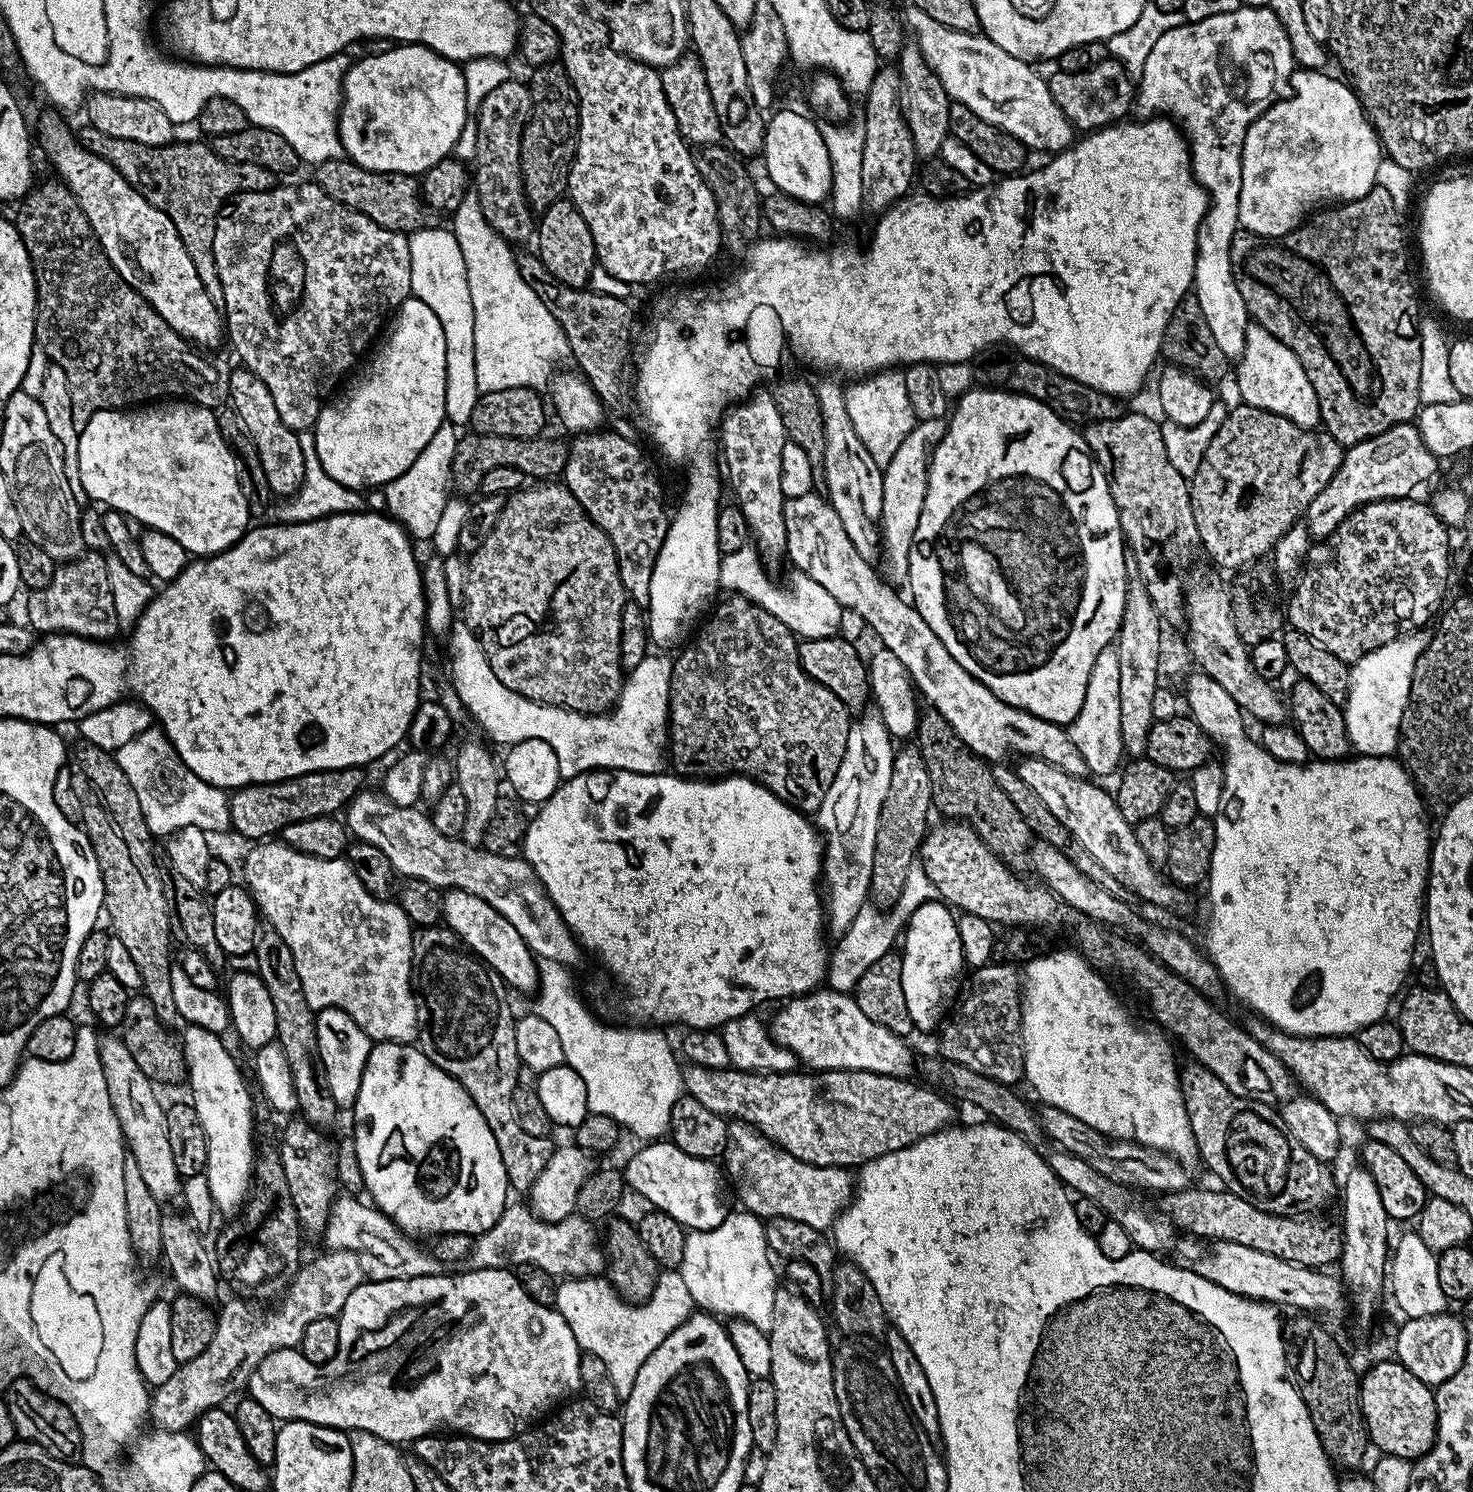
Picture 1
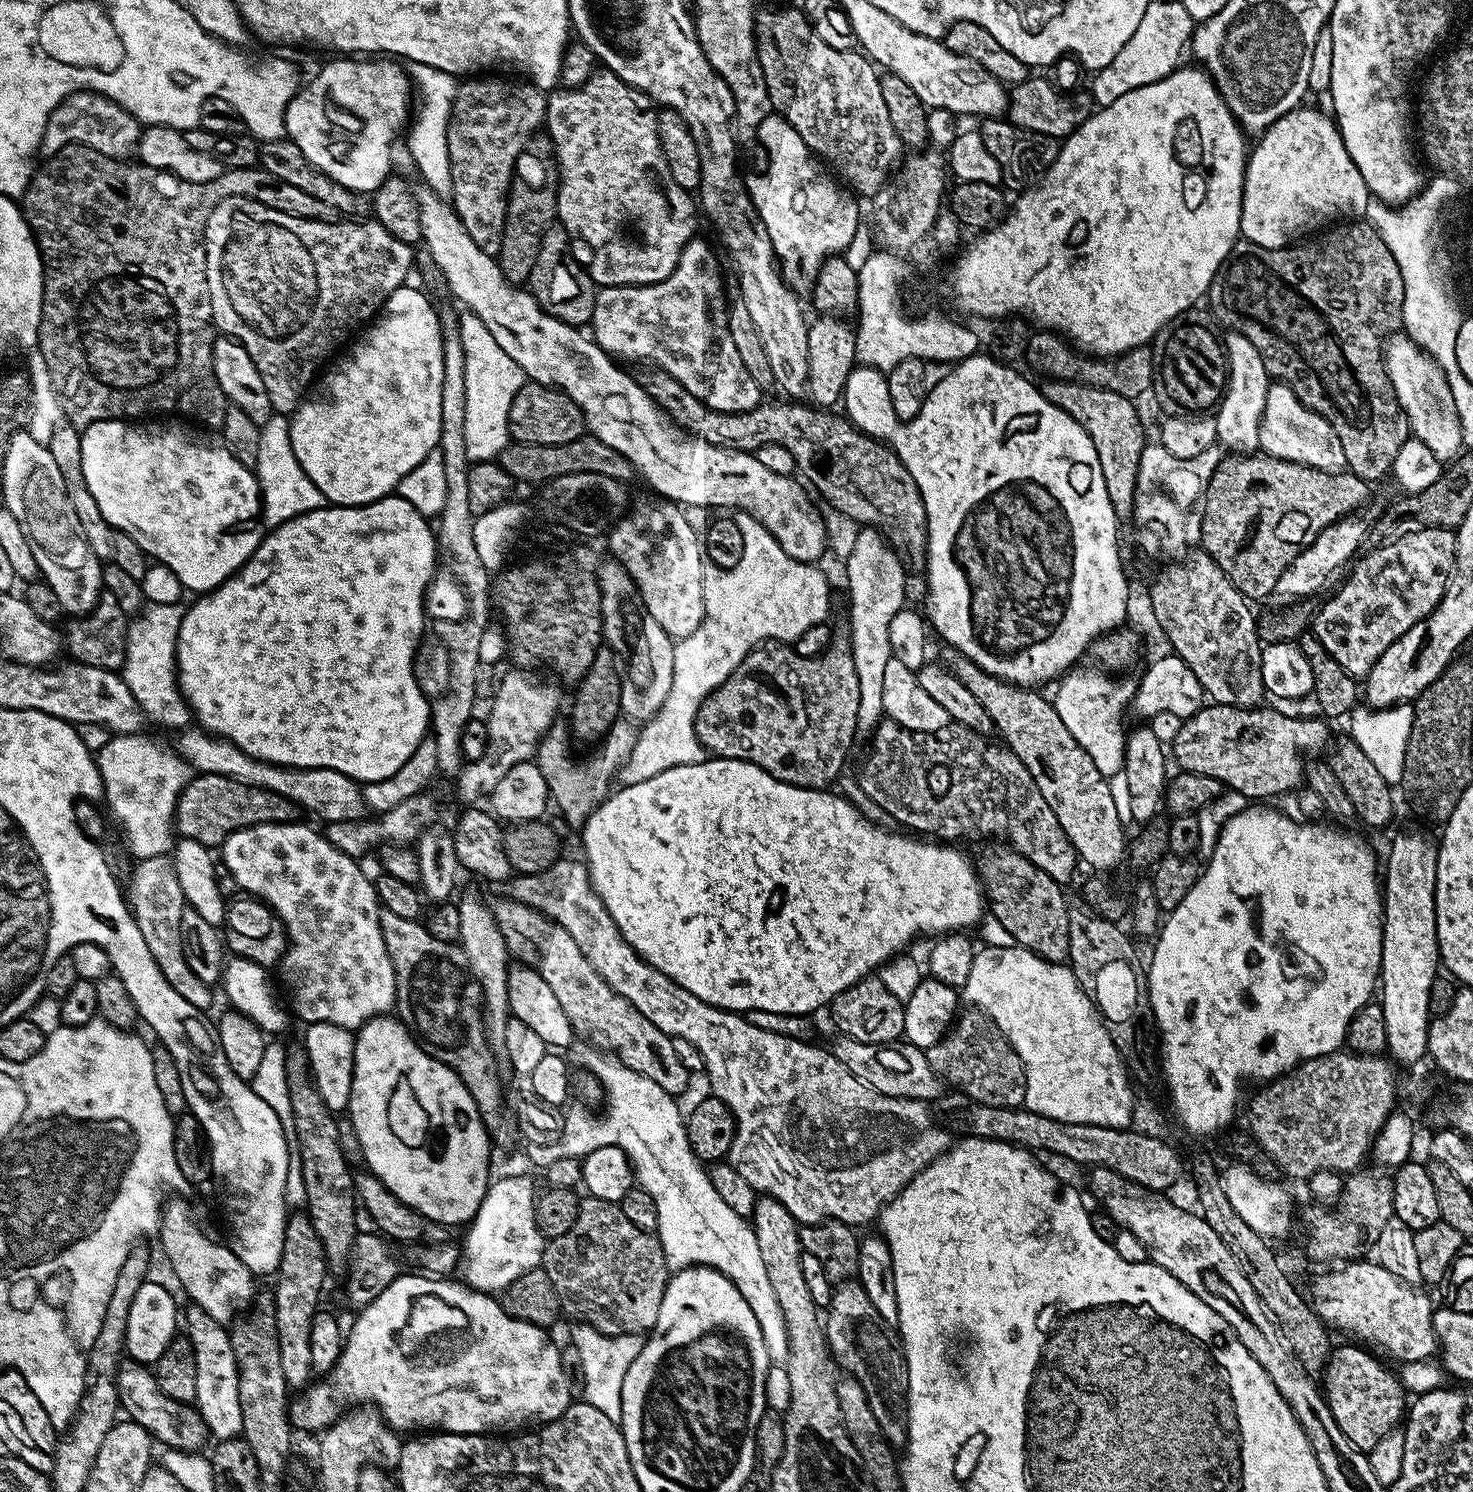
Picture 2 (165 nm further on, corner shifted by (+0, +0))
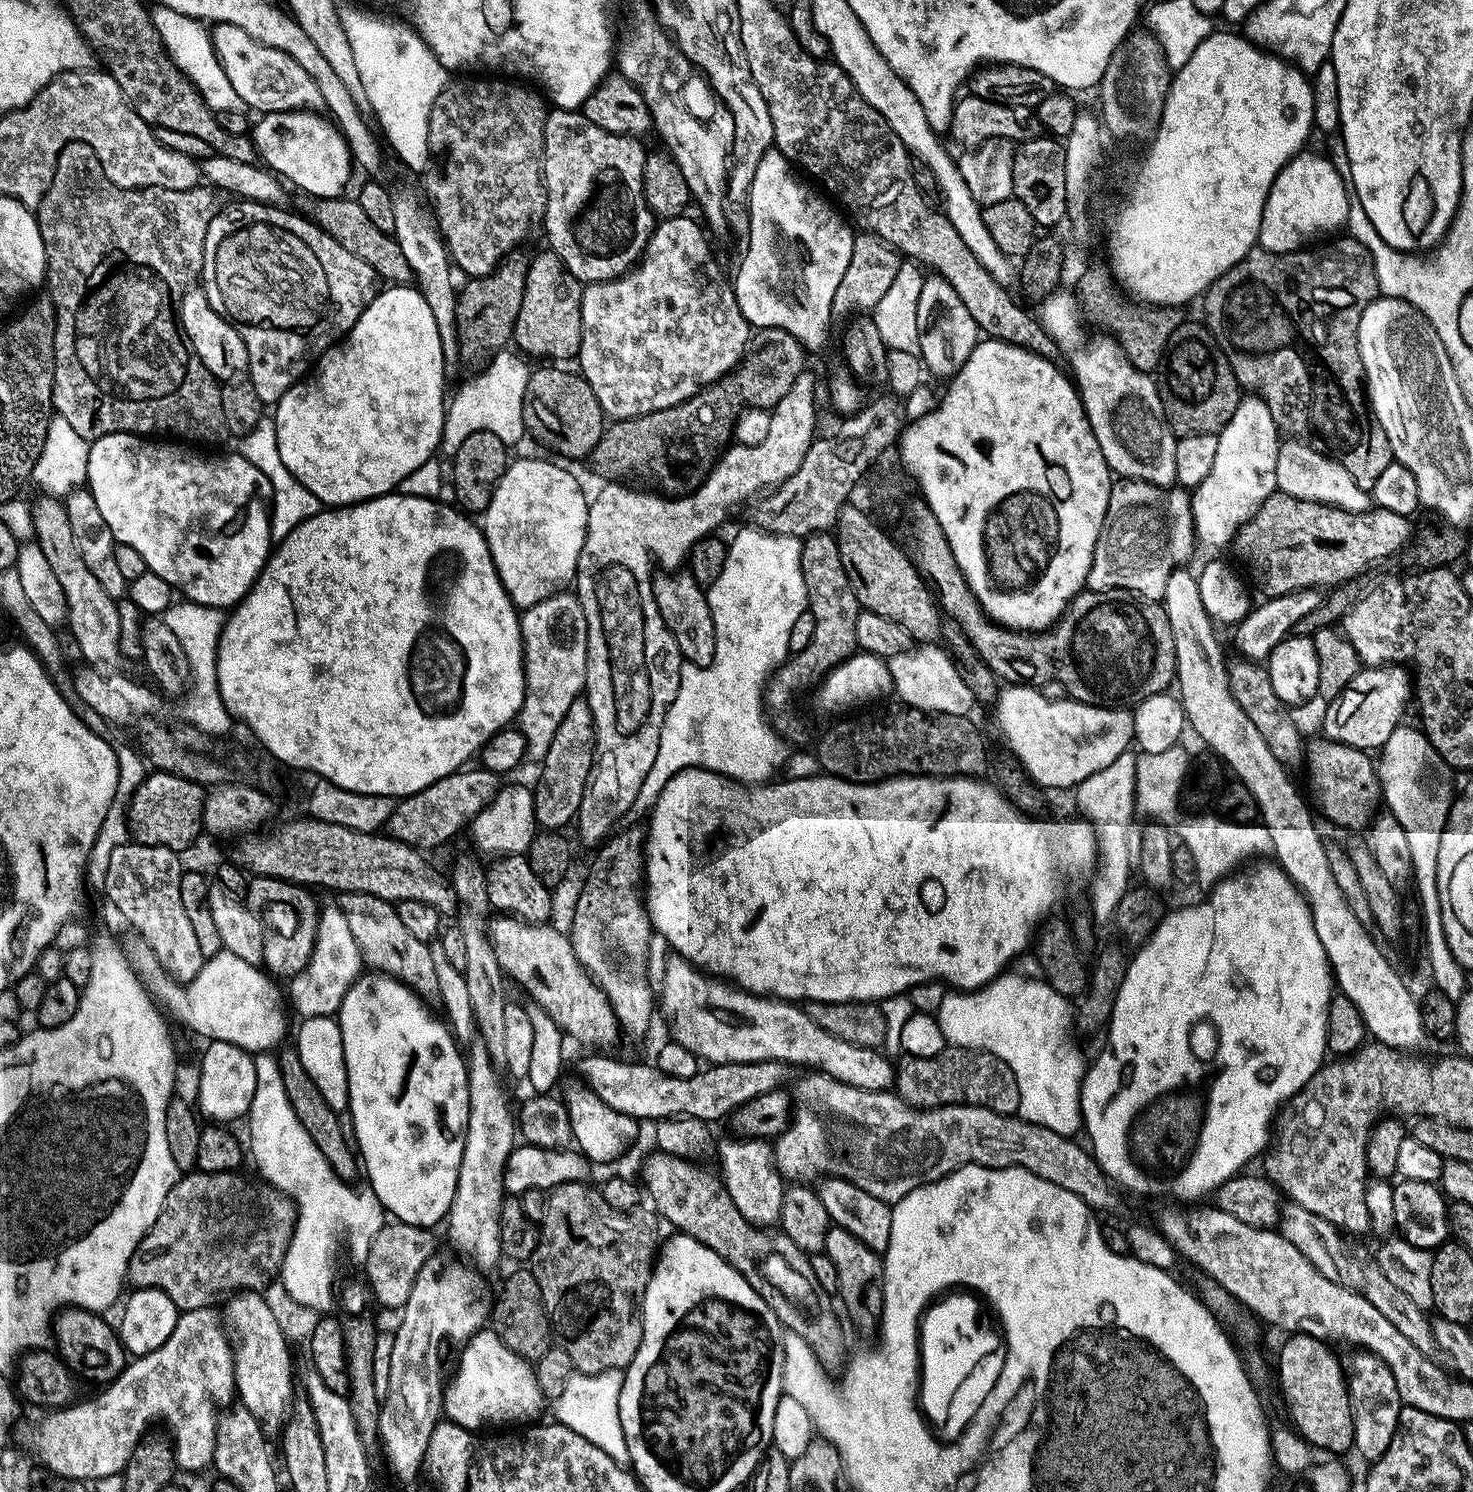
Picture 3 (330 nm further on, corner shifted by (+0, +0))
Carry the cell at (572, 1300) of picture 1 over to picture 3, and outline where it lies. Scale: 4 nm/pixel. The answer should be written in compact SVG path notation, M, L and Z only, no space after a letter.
M618 1368L589 1376L585 1372L576 1372L570 1378L570 1382L566 1382L566 1390L562 1390L562 1398L554 1401L554 1408L556 1408L555 1419L559 1423L582 1434L582 1438L594 1442L598 1450L606 1450L606 1454L610 1454L610 1458L614 1458L619 1464L627 1465L626 1434L622 1434L618 1414L618 1398L623 1385L624 1372Z

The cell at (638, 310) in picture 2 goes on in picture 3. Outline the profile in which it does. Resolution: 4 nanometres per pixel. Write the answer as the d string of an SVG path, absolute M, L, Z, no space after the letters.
M688 214L661 219L653 227L652 237L635 267L623 276L600 280L581 291L582 342L578 371L590 390L594 390L605 417L613 421L634 420L681 404L731 372L748 351L750 325L742 310L738 310L733 281L724 277L704 237L705 229L697 220L691 220Z

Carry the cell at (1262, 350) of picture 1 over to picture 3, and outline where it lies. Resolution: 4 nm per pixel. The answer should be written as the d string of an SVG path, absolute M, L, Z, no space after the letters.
M1296 438L1285 439L1279 446L1275 482L1279 491L1290 494L1291 497L1329 504L1351 512L1367 512L1374 504L1370 493L1362 490L1362 486L1358 486L1354 478L1350 478L1350 470L1346 470L1337 460L1313 448L1311 444Z

